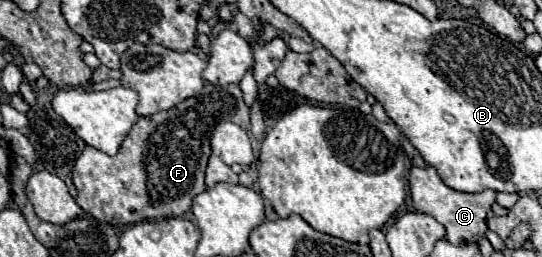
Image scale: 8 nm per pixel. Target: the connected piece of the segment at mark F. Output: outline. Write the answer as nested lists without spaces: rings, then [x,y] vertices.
[[[206,83],[200,95],[168,111],[138,117],[114,157],[86,147],[72,171],[72,181],[78,189],[76,203],[84,213],[110,225],[184,217],[192,199],[206,189],[204,169],[210,157],[210,133],[224,117],[242,125],[242,129],[250,129],[250,107],[244,103],[240,85],[222,87]]]

